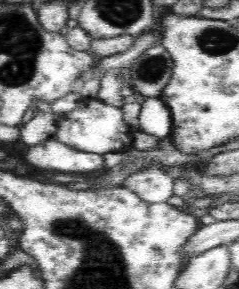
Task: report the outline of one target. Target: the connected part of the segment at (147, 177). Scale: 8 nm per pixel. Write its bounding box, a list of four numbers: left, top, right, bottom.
[121,163,174,203]

